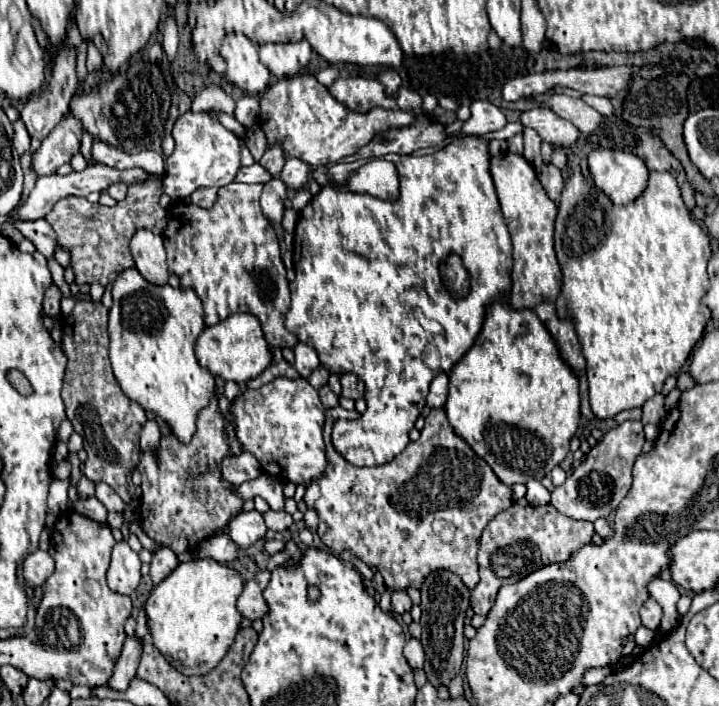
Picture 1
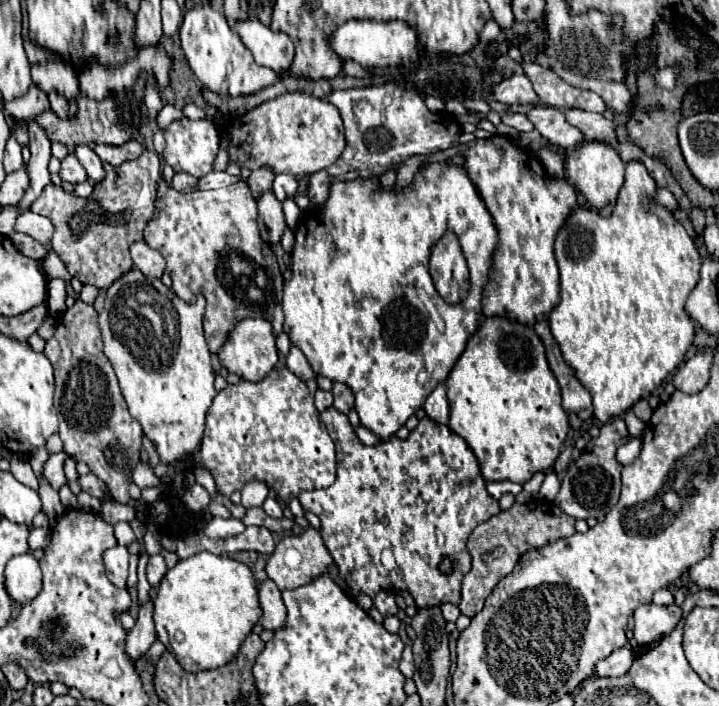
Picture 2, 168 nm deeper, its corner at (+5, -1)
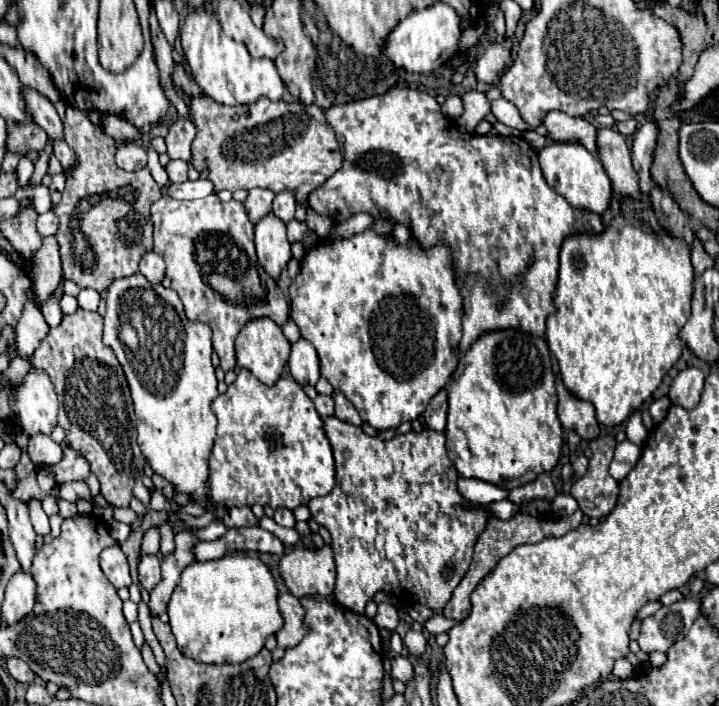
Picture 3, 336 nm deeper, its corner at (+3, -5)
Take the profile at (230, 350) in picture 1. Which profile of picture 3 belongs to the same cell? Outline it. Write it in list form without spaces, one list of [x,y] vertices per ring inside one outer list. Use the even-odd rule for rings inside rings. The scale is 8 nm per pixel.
[[[258,318],[250,320],[238,334],[236,338],[236,360],[240,368],[248,368],[254,372],[254,376],[264,382],[266,386],[272,386],[278,382],[284,366],[288,364],[290,358],[290,342],[282,334],[282,328],[268,318]]]

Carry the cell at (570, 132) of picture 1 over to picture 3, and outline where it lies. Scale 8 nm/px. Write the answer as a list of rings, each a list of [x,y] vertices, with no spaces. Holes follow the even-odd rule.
[[[560,110],[548,112],[544,118],[544,126],[548,136],[554,142],[580,142],[592,154],[598,154],[596,146],[596,126],[586,122],[584,118],[572,118]]]

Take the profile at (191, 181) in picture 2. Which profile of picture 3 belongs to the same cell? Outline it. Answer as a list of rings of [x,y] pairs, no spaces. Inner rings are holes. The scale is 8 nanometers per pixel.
[[[170,160],[166,164],[166,172],[172,182],[186,182],[188,180],[188,162],[186,160]]]

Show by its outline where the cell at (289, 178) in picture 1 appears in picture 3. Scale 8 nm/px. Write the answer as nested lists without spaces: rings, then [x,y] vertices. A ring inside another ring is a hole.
[[[280,192],[274,198],[274,206],[272,206],[272,214],[276,218],[280,218],[284,224],[288,224],[294,218],[294,210],[296,210],[296,200],[290,192]]]

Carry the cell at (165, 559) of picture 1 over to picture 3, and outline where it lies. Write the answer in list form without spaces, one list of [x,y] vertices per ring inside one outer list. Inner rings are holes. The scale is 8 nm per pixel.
[[[142,554],[138,564],[138,580],[148,592],[160,582],[160,560],[150,554]]]

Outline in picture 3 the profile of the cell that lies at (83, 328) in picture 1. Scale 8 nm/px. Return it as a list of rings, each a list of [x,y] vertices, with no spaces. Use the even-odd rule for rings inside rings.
[[[78,308],[70,316],[64,316],[56,328],[48,330],[46,338],[34,352],[32,368],[46,372],[52,384],[56,386],[56,394],[60,400],[58,424],[66,432],[66,442],[88,458],[92,472],[100,482],[100,492],[106,498],[106,502],[116,508],[128,508],[132,498],[132,488],[140,466],[144,466],[144,460],[142,460],[142,450],[136,442],[136,414],[124,370],[112,348],[102,344],[102,316],[98,312],[86,312],[82,308]]]

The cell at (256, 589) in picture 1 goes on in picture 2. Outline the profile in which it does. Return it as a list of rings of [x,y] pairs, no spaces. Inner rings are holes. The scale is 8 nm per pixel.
[[[264,580],[258,584],[258,600],[260,600],[260,610],[262,610],[258,624],[264,630],[282,628],[284,618],[286,618],[286,608],[282,604],[280,590],[272,580]]]

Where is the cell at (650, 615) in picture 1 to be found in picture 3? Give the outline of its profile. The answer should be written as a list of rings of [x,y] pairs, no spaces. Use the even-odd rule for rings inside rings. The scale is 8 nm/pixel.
[[[692,598],[674,602],[672,606],[662,606],[654,616],[642,620],[642,630],[638,638],[642,652],[668,652],[676,640],[688,634],[698,616],[700,602],[694,602]]]

